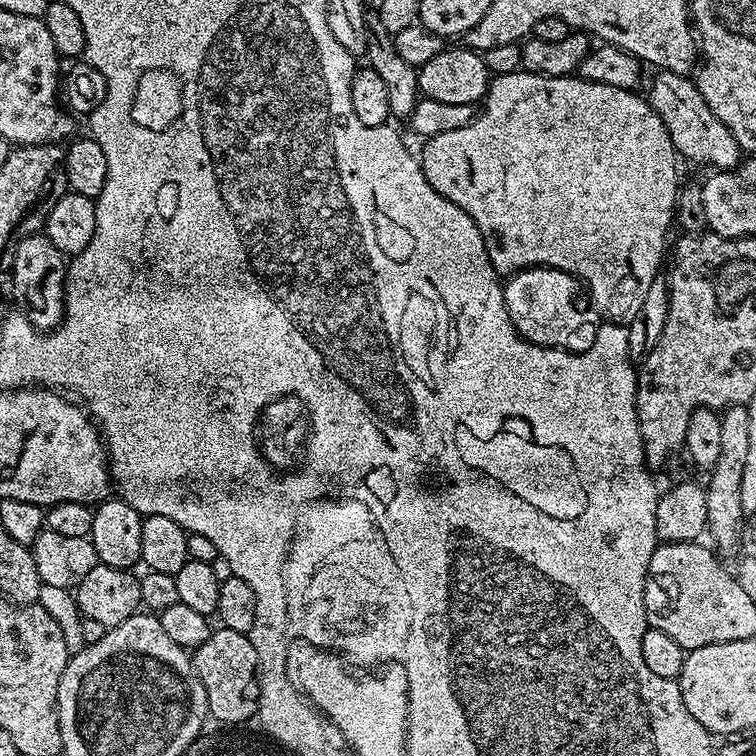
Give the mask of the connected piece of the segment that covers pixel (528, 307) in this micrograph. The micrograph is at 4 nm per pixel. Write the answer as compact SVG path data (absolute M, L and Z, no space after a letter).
M524 268L507 277L503 286L510 322L514 322L514 330L518 330L523 340L547 348L561 348L567 352L585 352L590 350L590 346L594 346L594 338L598 338L602 317L592 302L589 289L572 273L563 272L560 268Z

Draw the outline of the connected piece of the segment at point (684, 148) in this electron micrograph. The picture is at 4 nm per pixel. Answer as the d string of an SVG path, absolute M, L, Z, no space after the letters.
M661 71L652 80L652 85L646 91L646 99L652 108L662 118L666 130L670 134L670 142L677 153L696 164L709 164L712 170L731 170L741 163L742 149L730 134L730 130L706 106L702 94L696 88L695 79L679 76L673 72Z

